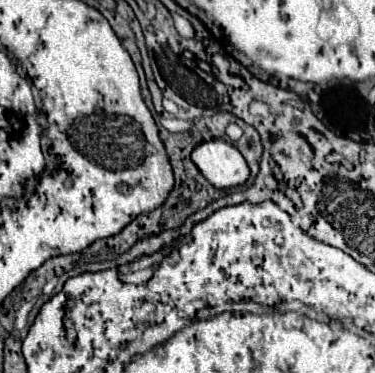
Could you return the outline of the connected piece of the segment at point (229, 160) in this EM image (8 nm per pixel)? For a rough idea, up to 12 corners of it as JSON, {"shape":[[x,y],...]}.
{"shape":[[223,139],[195,145],[191,161],[219,189],[249,177],[243,155]]}

